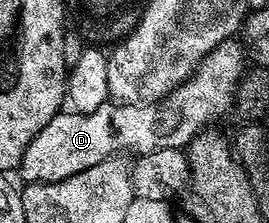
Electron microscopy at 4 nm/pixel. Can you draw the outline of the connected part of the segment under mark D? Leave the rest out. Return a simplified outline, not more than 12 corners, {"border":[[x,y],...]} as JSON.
{"border":[[237,37],[174,90],[176,101],[61,110],[20,163],[53,184],[123,148],[186,148],[233,109],[247,66]]}

